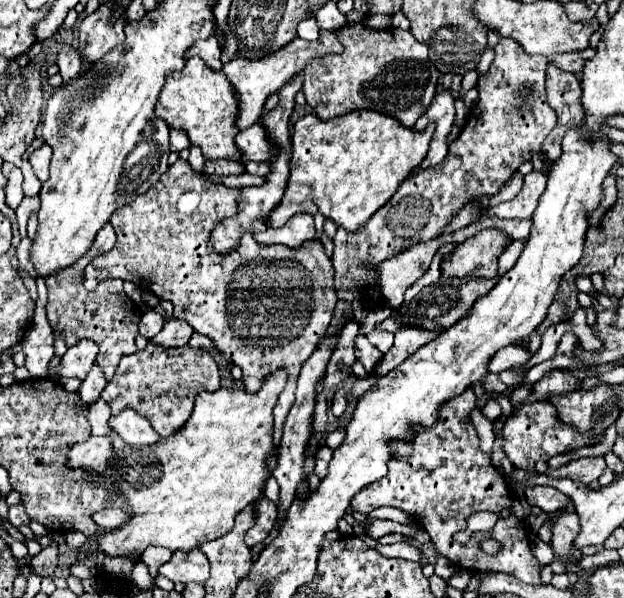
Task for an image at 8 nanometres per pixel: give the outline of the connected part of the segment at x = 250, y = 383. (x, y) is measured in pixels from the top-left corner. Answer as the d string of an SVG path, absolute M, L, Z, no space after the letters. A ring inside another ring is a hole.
M178 159L160 177L156 187L148 189L144 195L138 195L128 207L120 207L120 211L112 213L110 223L118 241L108 253L102 253L88 263L84 269L84 287L94 291L100 281L116 277L122 281L132 281L142 291L152 291L160 299L174 303L174 317L186 319L194 331L208 335L214 341L214 347L230 363L242 367L244 387L250 393L260 387L266 375L278 367L284 367L288 371L288 385L274 407L274 443L278 447L282 423L294 403L296 379L302 363L320 345L338 303L334 289L334 267L332 259L324 253L324 245L316 239L306 241L298 249L290 249L286 245L262 245L254 241L250 233L246 233L240 237L240 247L236 247L236 251L216 255L212 251L212 243L208 243L208 235L212 235L212 227L216 227L220 219L236 215L240 189L242 187L214 183L206 173L192 171L188 161Z

